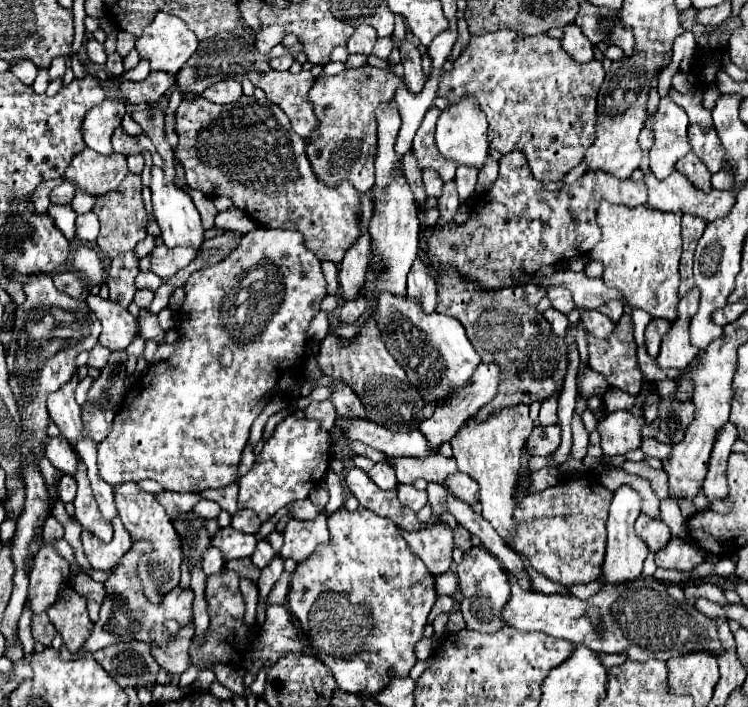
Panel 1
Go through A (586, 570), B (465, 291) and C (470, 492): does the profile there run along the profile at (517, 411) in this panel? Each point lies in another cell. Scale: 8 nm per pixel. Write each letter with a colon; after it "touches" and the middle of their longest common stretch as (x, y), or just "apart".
A: touches (516, 519)
B: touches (490, 416)
C: touches (473, 480)

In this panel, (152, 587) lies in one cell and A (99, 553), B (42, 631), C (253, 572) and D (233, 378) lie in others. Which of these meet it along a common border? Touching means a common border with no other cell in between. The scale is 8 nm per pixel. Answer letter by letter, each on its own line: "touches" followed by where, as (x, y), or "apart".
A: touches (125, 528)
B: apart
C: apart
D: touches (125, 481)

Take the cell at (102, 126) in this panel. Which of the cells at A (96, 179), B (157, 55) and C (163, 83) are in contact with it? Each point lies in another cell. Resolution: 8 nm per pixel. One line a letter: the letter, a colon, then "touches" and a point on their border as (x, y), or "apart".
A: touches (97, 151)
B: apart
C: touches (120, 99)

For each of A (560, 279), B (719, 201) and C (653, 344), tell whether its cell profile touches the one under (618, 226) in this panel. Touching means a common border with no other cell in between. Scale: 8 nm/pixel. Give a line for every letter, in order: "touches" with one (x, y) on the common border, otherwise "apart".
A: touches (614, 289)
B: touches (663, 210)
C: touches (663, 318)

